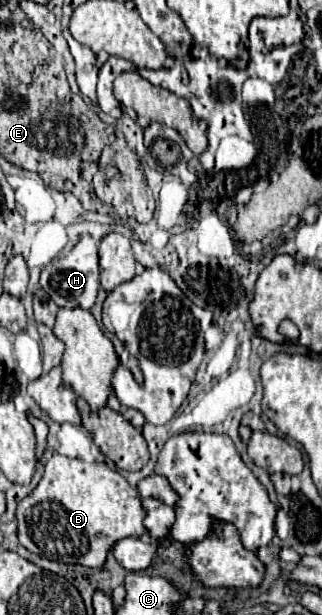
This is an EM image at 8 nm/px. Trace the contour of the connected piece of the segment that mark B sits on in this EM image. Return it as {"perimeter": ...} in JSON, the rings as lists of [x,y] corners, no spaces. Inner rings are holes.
{"perimeter":[[[53,454],[43,466],[43,478],[31,494],[17,504],[17,536],[29,552],[81,566],[103,566],[109,548],[127,536],[145,534],[145,510],[127,480],[103,462],[87,464],[79,458]],[[47,500],[59,506],[47,506]]]}

